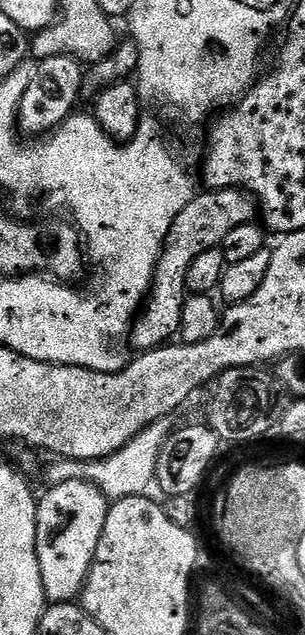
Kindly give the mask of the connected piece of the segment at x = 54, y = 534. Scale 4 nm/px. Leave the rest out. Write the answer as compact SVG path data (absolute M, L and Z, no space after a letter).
M82 479L56 483L48 489L45 495L40 496L36 513L39 573L43 577L45 598L50 604L71 603L85 588L85 579L106 527L111 503L94 483Z

